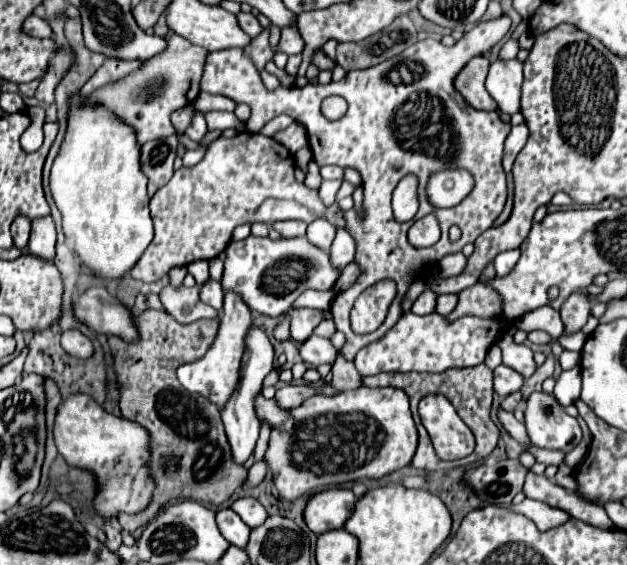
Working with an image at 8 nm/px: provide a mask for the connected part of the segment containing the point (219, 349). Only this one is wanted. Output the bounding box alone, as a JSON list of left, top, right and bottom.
[177,292,251,410]

